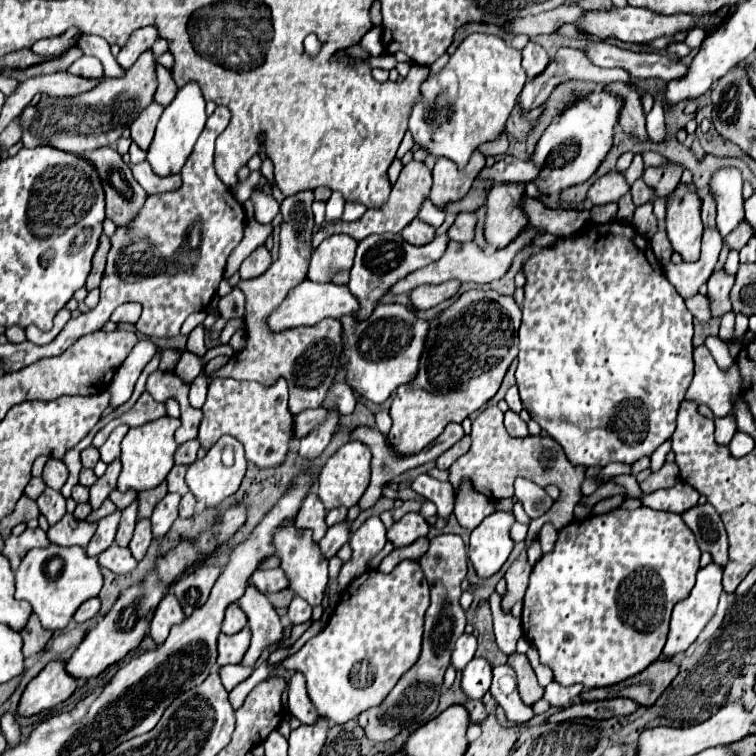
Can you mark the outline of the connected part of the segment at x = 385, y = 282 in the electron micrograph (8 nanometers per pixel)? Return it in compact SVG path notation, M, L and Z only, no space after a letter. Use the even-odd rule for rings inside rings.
M392 233L370 235L370 237L362 239L356 247L356 259L354 259L354 267L350 269L350 281L348 281L348 289L360 301L360 311L356 311L356 317L366 319L372 313L372 309L376 307L376 303L380 301L380 297L392 287L392 283L396 283L398 279L406 277L408 273L440 259L446 249L446 243L448 243L446 235L436 237L432 243L426 243L424 247L412 247L400 235L392 235Z

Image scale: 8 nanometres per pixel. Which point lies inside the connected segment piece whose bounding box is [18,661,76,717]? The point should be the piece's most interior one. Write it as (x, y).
(51, 686)

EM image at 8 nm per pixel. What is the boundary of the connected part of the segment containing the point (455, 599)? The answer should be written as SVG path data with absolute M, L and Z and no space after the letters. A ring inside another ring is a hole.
M454 533L436 535L430 541L426 555L418 559L418 563L430 583L430 595L432 595L430 607L426 611L426 631L424 631L422 655L418 663L412 667L412 671L408 671L396 683L396 687L378 707L372 707L358 717L368 739L372 741L390 741L402 729L424 723L436 711L440 691L442 691L444 671L450 665L452 647L456 645L456 639L464 633L464 627L466 627L466 615L460 605L460 595L462 595L460 585L468 573L468 557L466 557L466 547L464 547L462 537Z

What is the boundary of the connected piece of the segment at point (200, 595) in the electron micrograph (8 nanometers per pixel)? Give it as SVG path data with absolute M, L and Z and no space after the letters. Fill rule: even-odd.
M204 565L204 567L196 567L190 575L176 581L176 585L172 589L174 589L174 595L178 597L186 617L190 617L194 609L202 607L208 601L208 595L212 591L218 575L220 575L218 567Z

